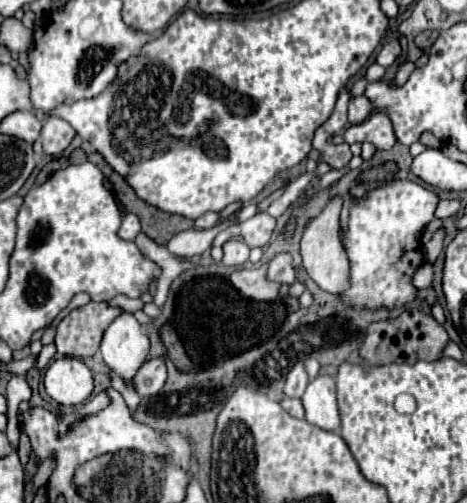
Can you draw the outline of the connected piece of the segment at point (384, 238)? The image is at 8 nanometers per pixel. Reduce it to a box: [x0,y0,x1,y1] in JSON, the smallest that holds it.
[339,178,439,310]

